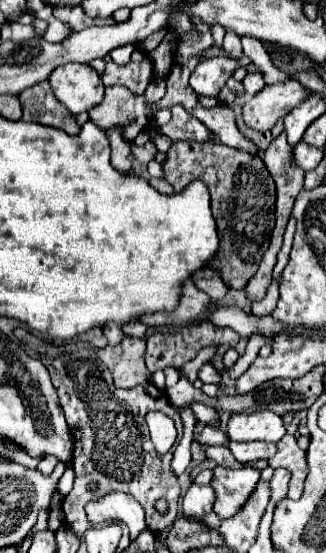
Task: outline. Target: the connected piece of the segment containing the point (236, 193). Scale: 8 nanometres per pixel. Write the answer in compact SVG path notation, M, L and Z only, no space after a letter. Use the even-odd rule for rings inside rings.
M176 141L166 153L162 171L174 191L182 191L192 179L202 179L206 183L212 195L212 213L218 221L222 243L210 267L216 269L232 289L244 289L258 271L274 229L276 189L262 159L222 143Z

